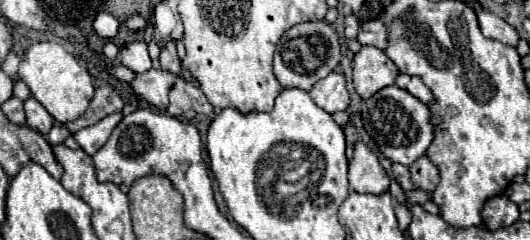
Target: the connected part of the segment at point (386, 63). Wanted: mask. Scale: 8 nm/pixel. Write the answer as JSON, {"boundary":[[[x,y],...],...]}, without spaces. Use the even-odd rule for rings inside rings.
{"boundary":[[[363,46],[353,58],[353,84],[363,100],[371,98],[381,88],[395,84],[397,74],[399,70],[395,64],[375,46]]]}

